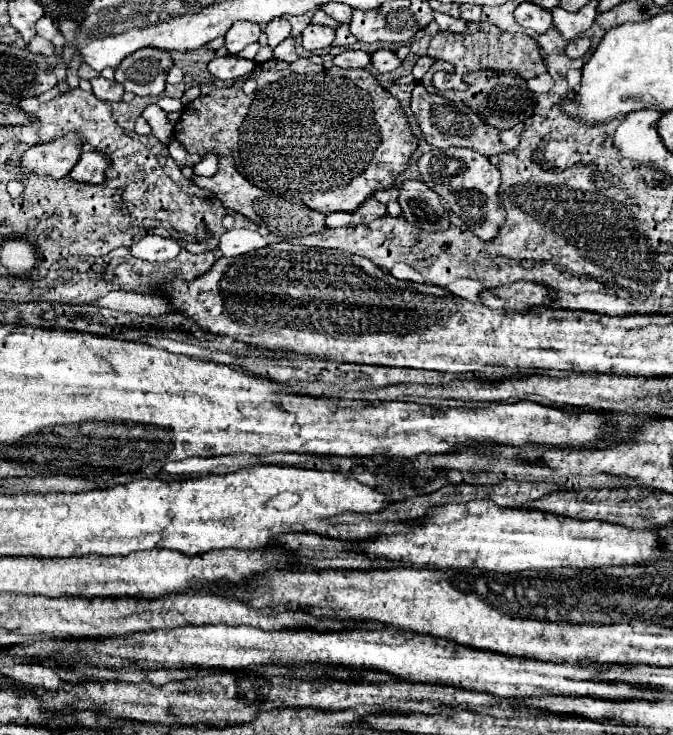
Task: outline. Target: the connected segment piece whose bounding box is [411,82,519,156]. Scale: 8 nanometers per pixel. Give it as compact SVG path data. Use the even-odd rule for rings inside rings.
M421 82L415 84L411 92L411 110L417 116L417 124L423 132L423 138L435 146L435 148L449 148L449 146L465 146L471 150L477 150L485 156L491 154L501 154L501 152L511 152L519 144L519 132L517 130L497 130L489 128L475 112L465 102L455 102L445 100L441 94L429 94Z

